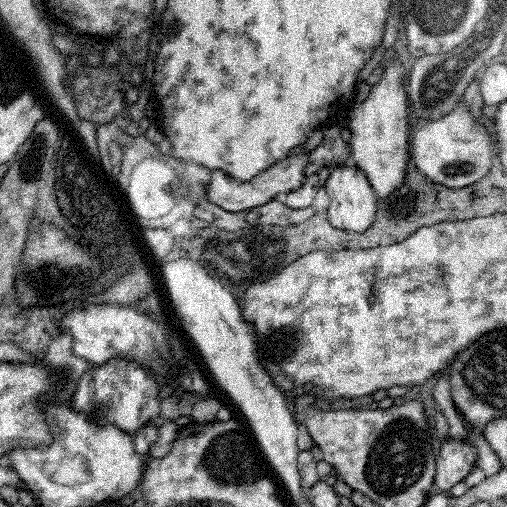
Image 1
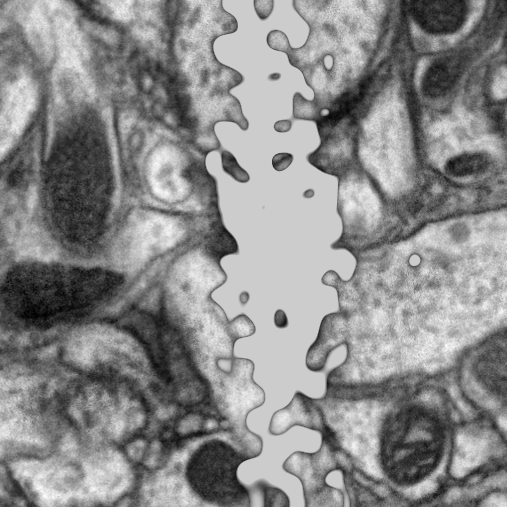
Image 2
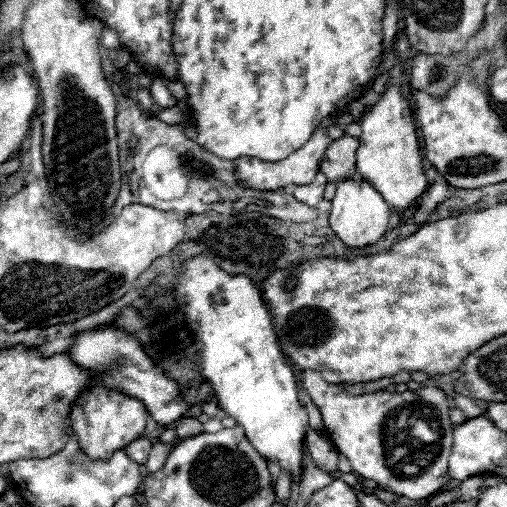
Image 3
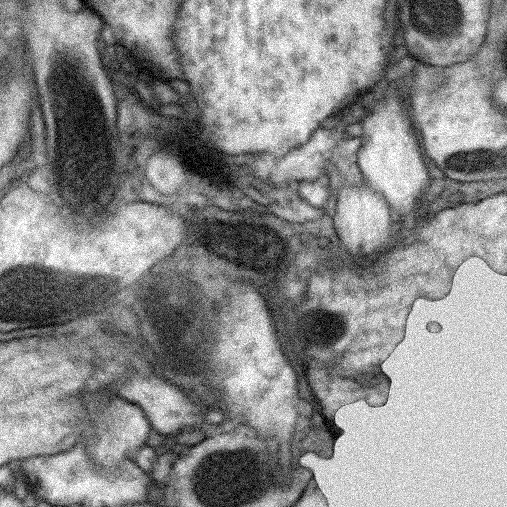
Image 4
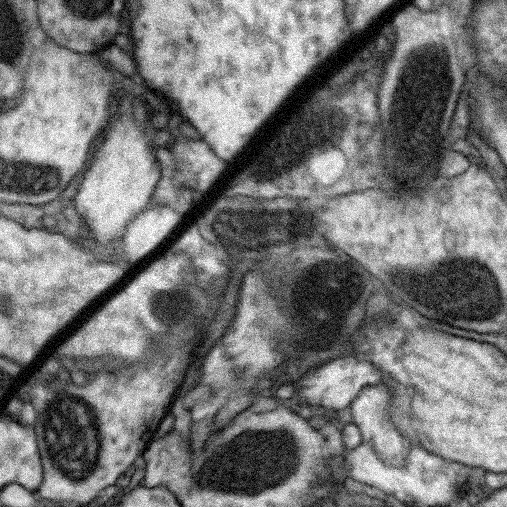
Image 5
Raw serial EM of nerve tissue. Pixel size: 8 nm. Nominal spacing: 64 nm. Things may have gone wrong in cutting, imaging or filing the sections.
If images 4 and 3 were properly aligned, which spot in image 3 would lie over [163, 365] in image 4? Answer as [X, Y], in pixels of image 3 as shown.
[162, 357]

